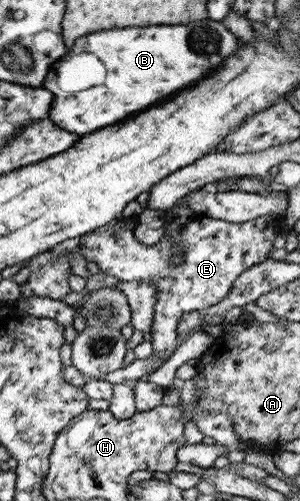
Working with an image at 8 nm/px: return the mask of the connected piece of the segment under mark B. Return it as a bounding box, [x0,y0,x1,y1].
[43,18,238,137]

